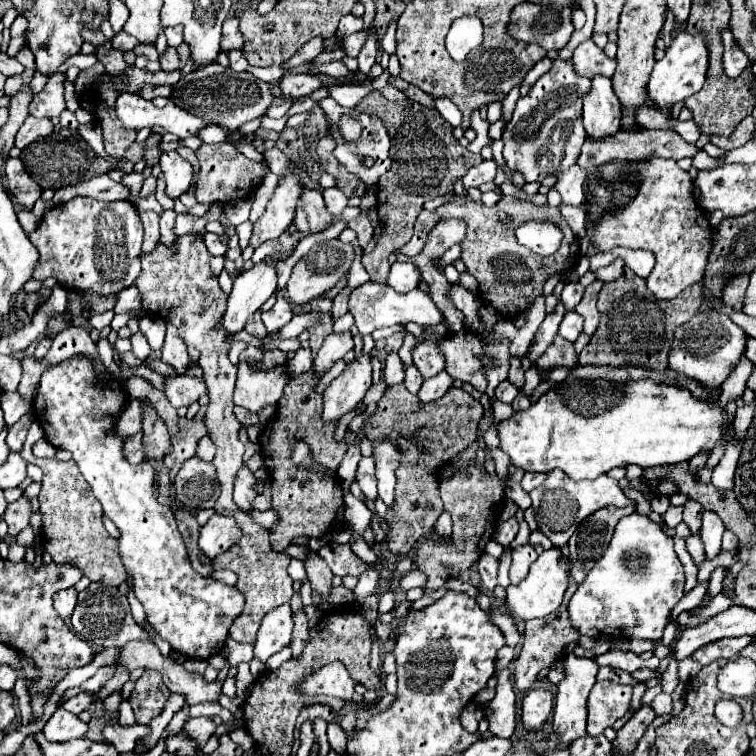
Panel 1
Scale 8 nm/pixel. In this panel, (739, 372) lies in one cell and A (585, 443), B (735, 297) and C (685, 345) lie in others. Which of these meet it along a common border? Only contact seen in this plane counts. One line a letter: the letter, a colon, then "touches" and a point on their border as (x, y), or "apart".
A: touches (720, 407)
B: apart
C: touches (733, 368)

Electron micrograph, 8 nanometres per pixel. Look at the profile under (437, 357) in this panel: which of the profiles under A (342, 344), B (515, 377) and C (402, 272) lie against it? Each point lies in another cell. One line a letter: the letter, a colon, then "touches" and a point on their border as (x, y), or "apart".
A: apart
B: apart
C: apart

